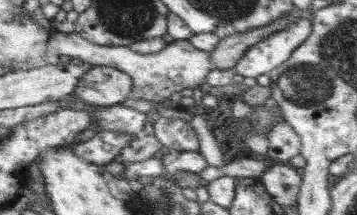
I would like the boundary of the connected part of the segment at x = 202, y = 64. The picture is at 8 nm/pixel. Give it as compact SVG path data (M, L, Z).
M56 31L48 41L48 50L56 50L56 54L80 58L83 63L92 66L115 67L126 72L133 81L132 94L135 98L169 104L169 97L184 89L204 86L206 74L214 68L210 63L210 53L198 51L186 40L174 40L162 51L154 54L139 54L126 46L102 46L90 43L76 33L62 34Z

